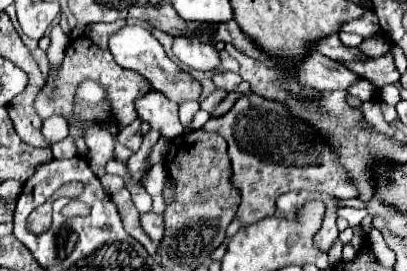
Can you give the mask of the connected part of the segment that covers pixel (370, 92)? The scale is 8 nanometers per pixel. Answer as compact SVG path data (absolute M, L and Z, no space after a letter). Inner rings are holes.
M361 80L348 88L348 93L359 97L363 102L373 100L377 95L377 88L368 80Z

